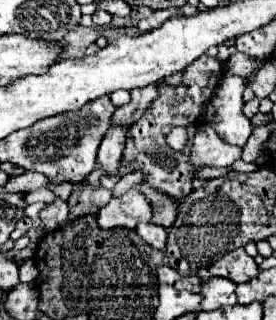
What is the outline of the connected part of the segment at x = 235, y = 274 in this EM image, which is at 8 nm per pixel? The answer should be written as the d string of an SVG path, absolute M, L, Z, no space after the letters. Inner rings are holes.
M236 248L236 250L228 252L224 258L220 258L216 264L212 264L208 268L200 268L196 274L202 282L206 282L214 276L220 276L220 278L228 278L236 284L242 284L242 282L256 278L258 272L260 270L254 262L254 258L250 258L244 248Z

